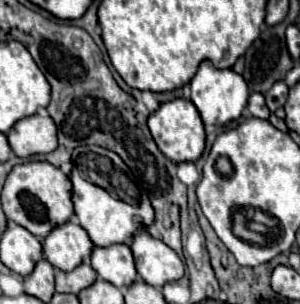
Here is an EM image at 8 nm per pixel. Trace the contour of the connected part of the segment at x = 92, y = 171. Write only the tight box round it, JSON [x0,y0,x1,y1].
[70,146,154,246]

